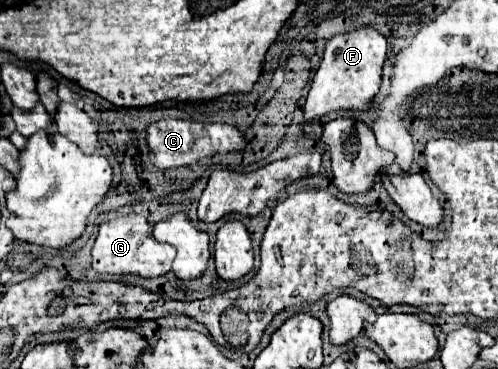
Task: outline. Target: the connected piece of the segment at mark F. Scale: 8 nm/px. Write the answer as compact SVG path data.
M358 28L328 40L320 68L312 78L312 86L304 106L306 122L320 122L332 112L358 110L366 112L380 94L382 68L386 60L386 38L372 28Z

